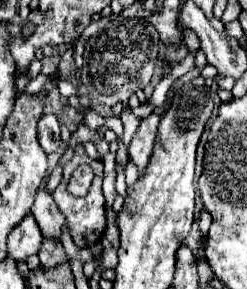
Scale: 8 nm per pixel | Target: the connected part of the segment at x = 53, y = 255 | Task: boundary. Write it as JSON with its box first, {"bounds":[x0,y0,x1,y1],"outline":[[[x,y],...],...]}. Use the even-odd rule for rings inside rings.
{"bounds":[39,240,69,268],"outline":[[[45,240],[45,242],[43,242],[43,248],[41,248],[41,252],[39,252],[39,260],[41,260],[41,266],[43,266],[43,268],[53,268],[53,266],[57,266],[57,264],[69,262],[69,256],[65,254],[61,242]]]}

